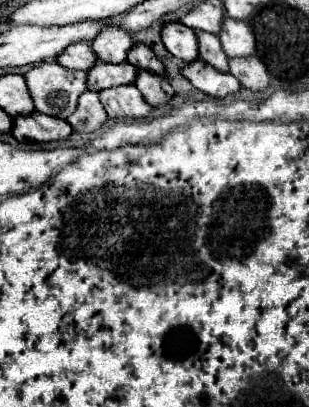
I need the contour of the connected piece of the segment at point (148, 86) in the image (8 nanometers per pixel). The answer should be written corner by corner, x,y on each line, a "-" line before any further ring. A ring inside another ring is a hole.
136,70
136,80
134,80
136,88
142,92
144,100
150,106
160,106
170,102
170,98
174,96
172,86
168,84
168,80
164,76
152,74
150,70

